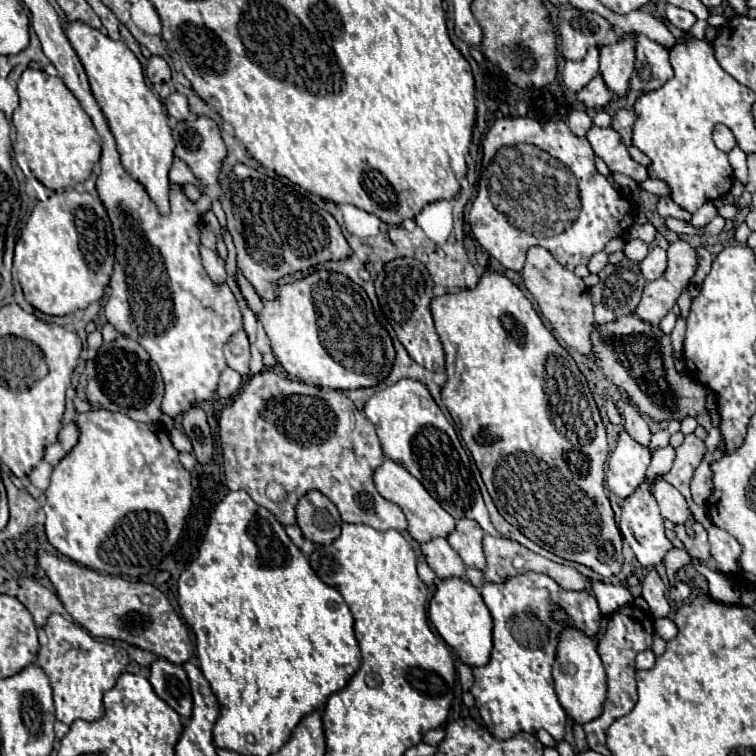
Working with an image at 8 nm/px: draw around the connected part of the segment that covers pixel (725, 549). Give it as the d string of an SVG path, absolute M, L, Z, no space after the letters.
M709 526L709 544L711 544L711 556L717 562L717 568L723 574L735 574L739 570L737 558L741 554L741 544L727 534L725 530L717 528L717 526Z

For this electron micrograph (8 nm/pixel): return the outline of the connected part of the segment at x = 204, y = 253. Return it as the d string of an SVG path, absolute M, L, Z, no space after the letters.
M201 246L201 258L203 258L203 266L205 266L207 274L213 278L213 282L217 282L217 284L225 282L225 278L227 278L225 260L217 252L213 252L205 246Z

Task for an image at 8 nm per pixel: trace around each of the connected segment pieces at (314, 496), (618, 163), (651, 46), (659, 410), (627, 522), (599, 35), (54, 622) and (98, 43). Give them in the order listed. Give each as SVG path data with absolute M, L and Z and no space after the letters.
M317 490L307 492L297 504L297 524L315 544L331 544L341 534L341 516L331 500Z
M593 126L589 132L587 132L587 140L591 142L593 146L593 152L605 160L607 168L611 172L621 172L621 174L627 174L631 176L633 180L641 182L647 178L647 170L645 166L637 164L635 160L631 160L619 132L615 132L613 128L599 128L599 126Z
M637 36L637 58L635 70L629 82L631 90L653 92L661 88L673 76L673 68L667 58L667 50L647 36Z
M623 316L621 320L603 326L593 324L591 348L603 376L623 392L643 416L649 416L655 422L681 422L687 416L699 416L707 390L693 378L679 376L671 360L671 338L657 326L641 322L635 316Z
M643 482L637 492L625 500L625 506L621 508L621 534L625 538L625 542L631 546L631 550L635 552L639 564L643 568L655 568L661 564L663 556L673 548L673 544L667 540L665 536L665 528L663 528L663 516L659 514L659 506L655 502L653 490L647 486L647 482Z
M571 6L559 12L557 28L561 36L561 52L567 60L581 60L591 46L605 46L617 40L615 28L605 18Z
M51 614L45 632L49 642L41 646L37 664L45 670L49 676L51 688L53 688L53 700L55 700L55 712L57 720L65 724L73 724L75 720L99 720L105 714L103 708L103 692L111 690L129 664L129 656L123 648L101 642L93 638L87 630L83 630L79 624L65 620L61 614Z
M81 20L65 24L65 34L75 48L91 90L109 120L111 132L117 140L117 150L125 170L145 186L151 200L159 206L161 214L169 212L169 168L173 162L173 136L163 102L147 88L143 68L137 56L121 40L111 40Z

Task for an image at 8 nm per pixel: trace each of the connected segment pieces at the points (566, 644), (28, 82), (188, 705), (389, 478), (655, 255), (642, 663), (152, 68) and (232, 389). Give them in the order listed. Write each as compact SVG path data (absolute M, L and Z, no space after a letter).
M563 628L557 648L557 658L553 664L553 680L559 704L573 718L573 722L587 724L589 720L601 716L601 708L607 694L607 678L593 638L587 638L575 628Z
M27 68L17 82L17 92L21 102L13 112L13 126L16 131L14 160L24 174L29 174L28 178L37 179L37 199L45 202L53 192L77 190L77 182L85 182L91 176L93 166L101 158L101 138L93 128L91 118L81 108L73 92L63 84L63 80L59 76L47 76L43 70Z
M157 660L151 666L149 682L155 694L165 700L181 718L191 718L193 698L189 690L189 678L181 666L175 666L167 660Z
M385 460L385 462L377 468L377 472L375 472L375 486L377 486L377 492L379 492L383 498L395 502L395 504L403 510L403 514L407 516L407 522L409 522L407 532L409 532L411 538L417 540L419 544L429 542L429 540L433 540L433 538L437 538L437 536L447 538L449 532L453 532L453 528L455 528L455 518L449 516L449 514L429 496L429 492L421 486L421 482L419 482L415 476L411 476L405 468L401 468L397 462Z
M655 246L647 254L647 258L641 262L641 272L643 272L645 280L649 280L649 282L657 280L665 272L665 268L667 268L667 252L659 246Z
M651 648L637 654L637 670L649 670L653 668L653 664L655 664L655 654Z
M151 56L149 58L149 66L147 66L147 78L153 84L163 84L171 80L171 70L167 66L167 62L161 56Z
M225 368L225 372L221 374L221 380L219 380L219 390L217 390L219 398L229 400L231 396L237 394L239 388L241 388L241 376L235 370Z

